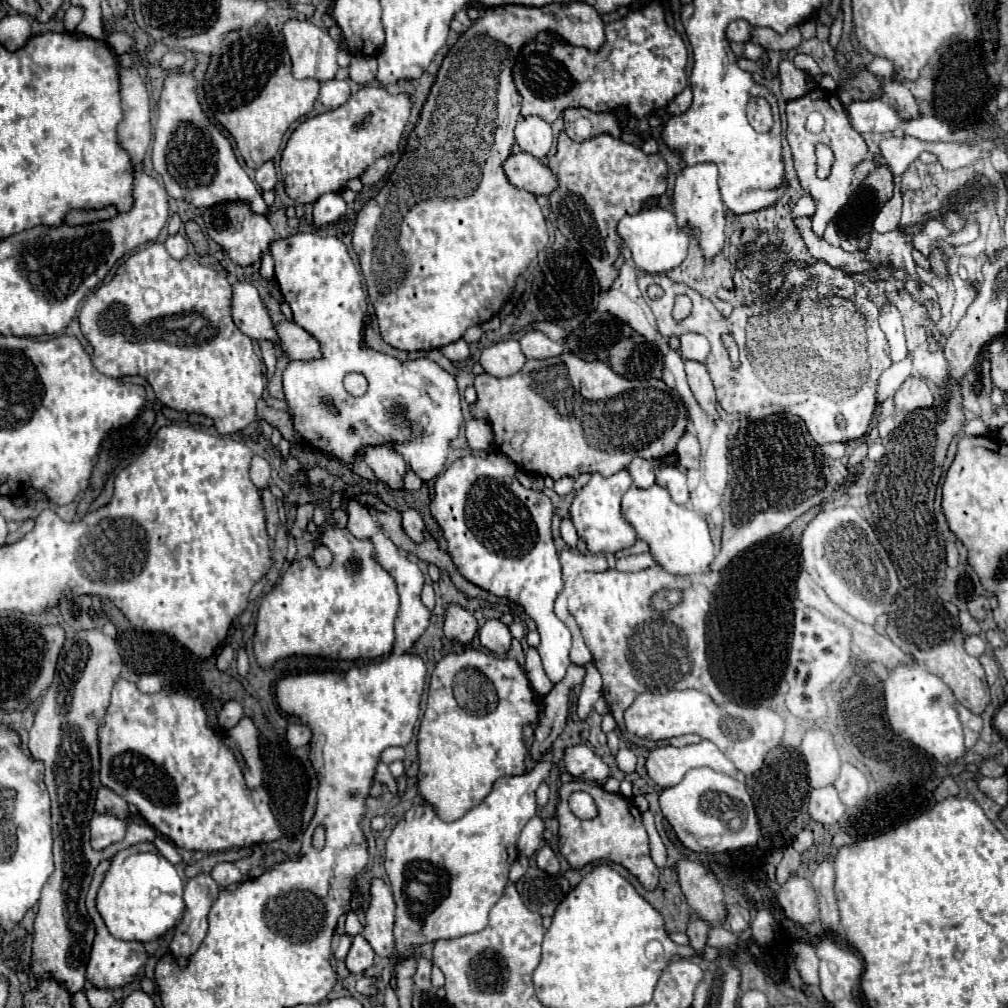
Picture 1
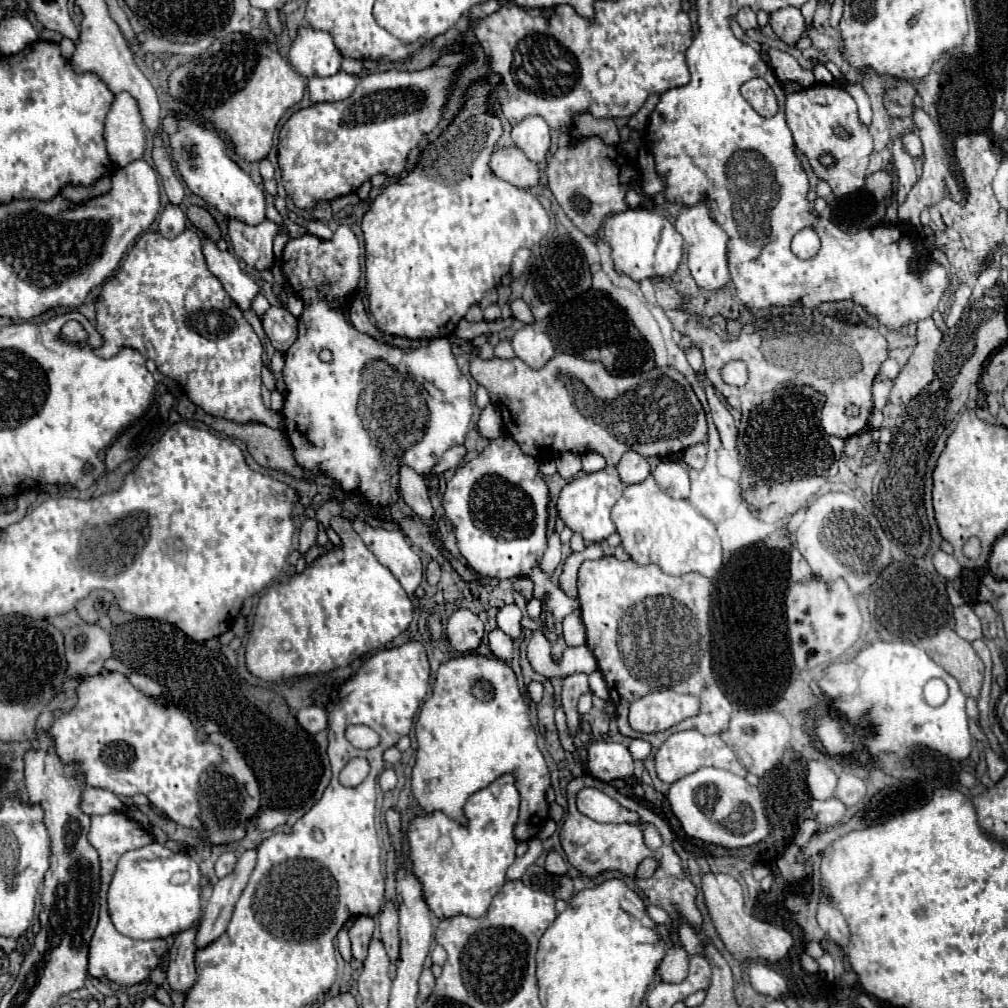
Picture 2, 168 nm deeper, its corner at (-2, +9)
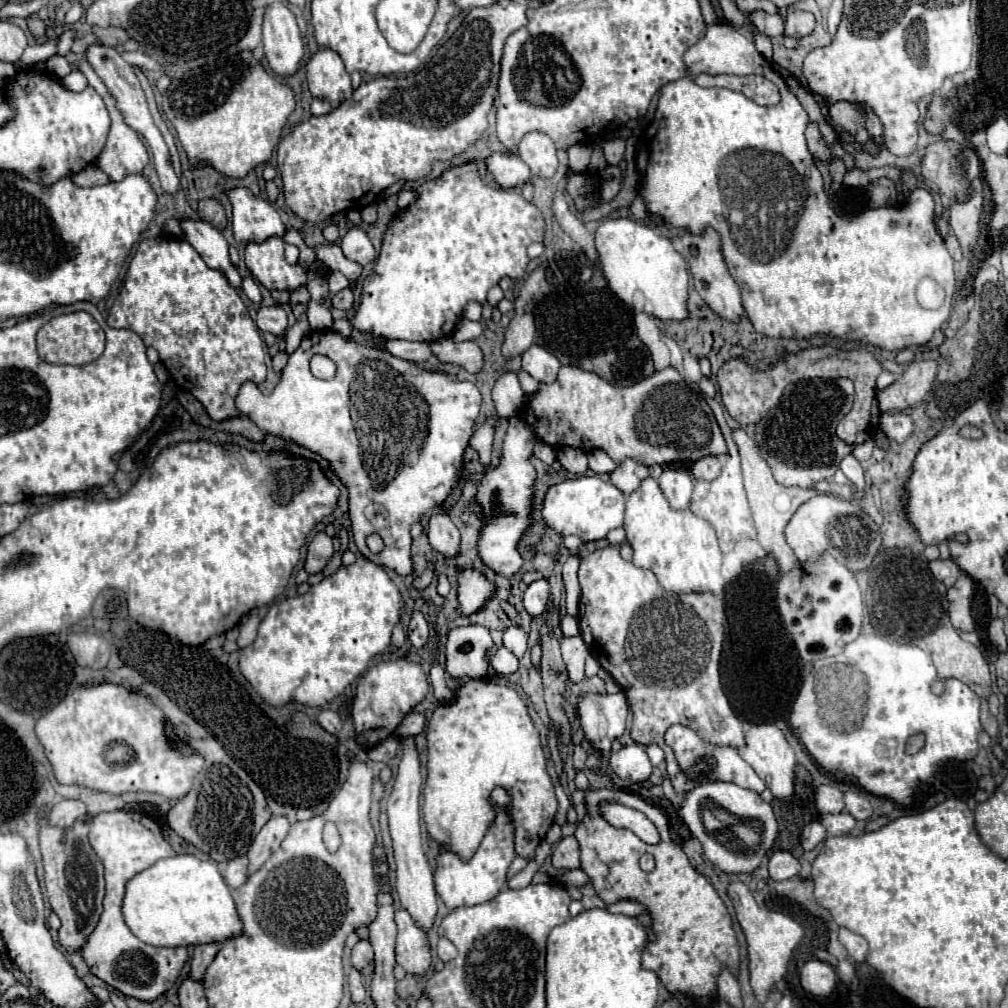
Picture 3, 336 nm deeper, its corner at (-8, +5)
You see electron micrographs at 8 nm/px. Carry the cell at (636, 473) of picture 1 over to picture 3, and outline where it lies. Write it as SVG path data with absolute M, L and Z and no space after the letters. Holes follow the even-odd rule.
M625 459L613 473L611 473L611 483L623 493L623 495L629 495L633 493L639 483L647 477L647 467L645 465L639 465L637 461L633 459Z

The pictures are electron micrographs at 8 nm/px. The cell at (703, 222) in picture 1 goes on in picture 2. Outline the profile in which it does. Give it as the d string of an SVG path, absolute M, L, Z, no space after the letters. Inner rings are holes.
M705 199L693 207L683 207L675 221L675 229L685 239L685 247L689 251L689 255L687 255L689 269L691 269L691 275L697 281L697 285L705 287L705 289L723 287L729 281L729 269L727 269L727 241L729 241L729 237L727 237L725 229L713 221Z

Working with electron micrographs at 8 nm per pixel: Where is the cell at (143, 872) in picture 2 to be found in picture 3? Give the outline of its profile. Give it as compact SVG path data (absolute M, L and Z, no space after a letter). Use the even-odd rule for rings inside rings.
M193 855L161 859L157 865L133 877L127 885L123 915L133 935L157 947L223 943L243 933L243 921L237 913L231 889L223 881L217 865Z

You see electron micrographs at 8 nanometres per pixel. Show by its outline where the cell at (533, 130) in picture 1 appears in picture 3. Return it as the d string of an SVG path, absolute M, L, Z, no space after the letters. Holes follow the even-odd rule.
M527 133L519 143L519 157L529 165L531 173L537 177L553 177L557 171L555 145L545 133Z

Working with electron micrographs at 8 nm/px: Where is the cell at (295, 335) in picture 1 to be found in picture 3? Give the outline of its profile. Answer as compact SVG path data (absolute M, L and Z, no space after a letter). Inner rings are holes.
M279 305L259 307L255 323L257 323L257 327L261 331L267 331L267 333L273 333L273 335L281 335L287 329L287 315Z

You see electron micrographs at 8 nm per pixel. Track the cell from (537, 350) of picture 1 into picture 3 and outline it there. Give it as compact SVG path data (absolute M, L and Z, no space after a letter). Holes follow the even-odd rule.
M531 345L521 355L521 359L523 359L523 371L527 371L533 379L537 379L541 383L553 383L557 379L557 371L559 371L561 363L547 349L543 349L539 345Z

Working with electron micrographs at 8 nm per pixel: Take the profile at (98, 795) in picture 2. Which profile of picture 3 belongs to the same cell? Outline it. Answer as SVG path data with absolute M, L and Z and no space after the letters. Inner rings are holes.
M63 799L51 807L47 821L51 827L69 827L79 817L85 817L85 803L77 799Z

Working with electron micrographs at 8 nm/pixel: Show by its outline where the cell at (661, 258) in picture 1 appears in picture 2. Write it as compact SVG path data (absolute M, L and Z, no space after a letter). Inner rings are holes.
M627 209L611 215L603 225L603 239L611 245L615 269L627 273L635 281L647 277L669 277L677 271L683 257L683 237L675 231L673 223L651 209Z

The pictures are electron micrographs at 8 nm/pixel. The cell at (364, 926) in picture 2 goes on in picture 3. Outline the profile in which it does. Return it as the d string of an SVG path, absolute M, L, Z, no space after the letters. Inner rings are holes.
M359 941L355 947L353 947L353 953L351 953L351 965L361 971L363 967L367 967L369 963L373 961L373 947L369 941Z

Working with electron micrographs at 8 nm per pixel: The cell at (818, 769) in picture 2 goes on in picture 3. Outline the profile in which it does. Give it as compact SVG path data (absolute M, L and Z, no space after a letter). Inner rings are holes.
M821 785L817 789L817 809L819 813L841 813L845 803L843 803L843 791L835 785Z

